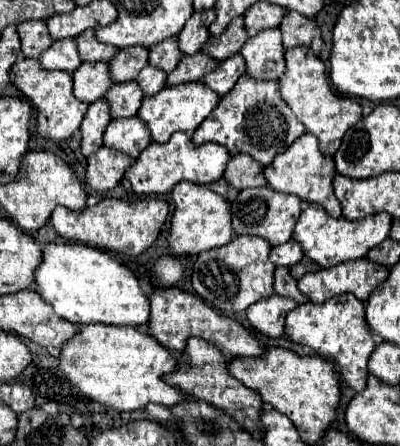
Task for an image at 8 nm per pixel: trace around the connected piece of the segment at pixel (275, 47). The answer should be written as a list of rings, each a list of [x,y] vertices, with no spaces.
[[[265,30],[255,34],[251,40],[247,40],[241,54],[247,62],[247,74],[251,74],[257,80],[279,80],[285,72],[285,48],[279,30]]]

